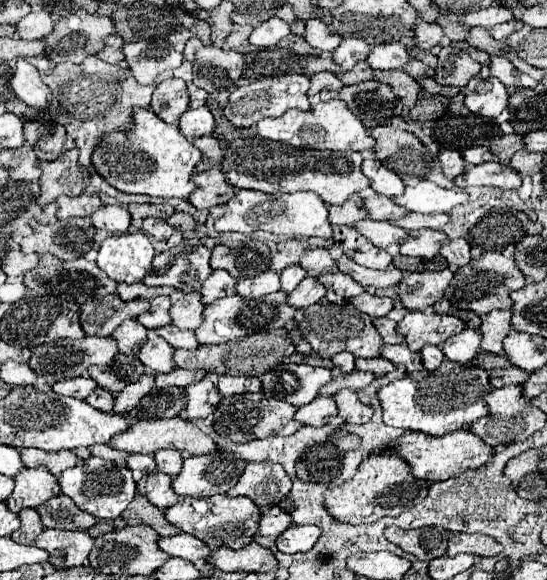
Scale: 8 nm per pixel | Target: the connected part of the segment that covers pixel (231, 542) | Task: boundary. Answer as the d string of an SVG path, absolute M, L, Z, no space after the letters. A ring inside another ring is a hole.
M214 495L210 499L184 497L176 505L164 509L164 517L166 517L168 523L176 525L180 531L196 535L196 539L204 541L210 549L218 549L220 545L230 547L230 549L242 549L256 535L256 525L258 525L258 519L260 519L260 511L248 497Z

